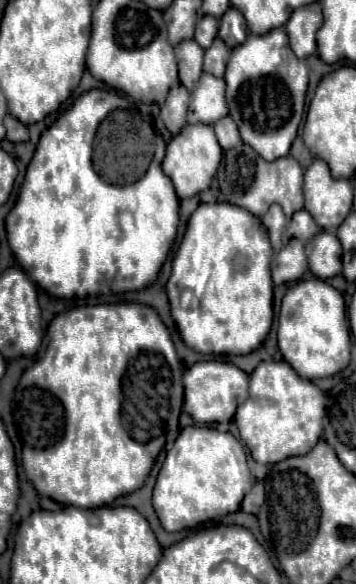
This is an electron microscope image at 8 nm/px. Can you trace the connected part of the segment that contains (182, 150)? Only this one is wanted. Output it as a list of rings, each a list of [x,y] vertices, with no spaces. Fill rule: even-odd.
[[[185,125],[185,129],[179,135],[175,135],[167,145],[167,157],[163,161],[163,171],[171,177],[177,195],[185,199],[185,197],[193,197],[205,191],[211,185],[219,169],[221,157],[223,157],[223,149],[219,147],[211,125]]]

